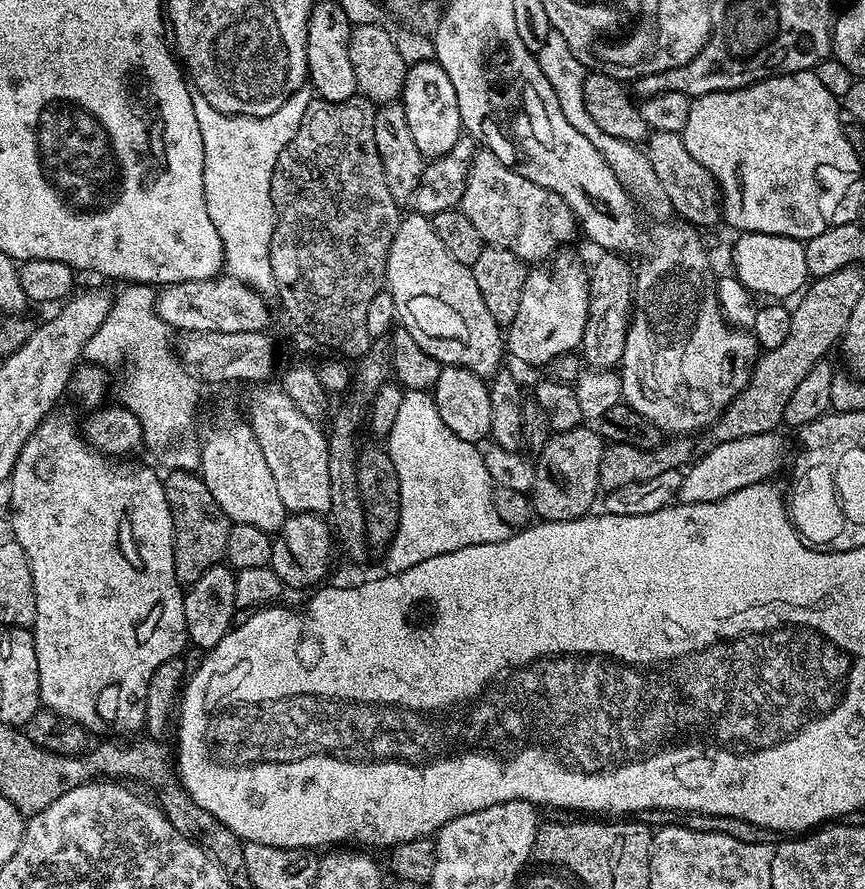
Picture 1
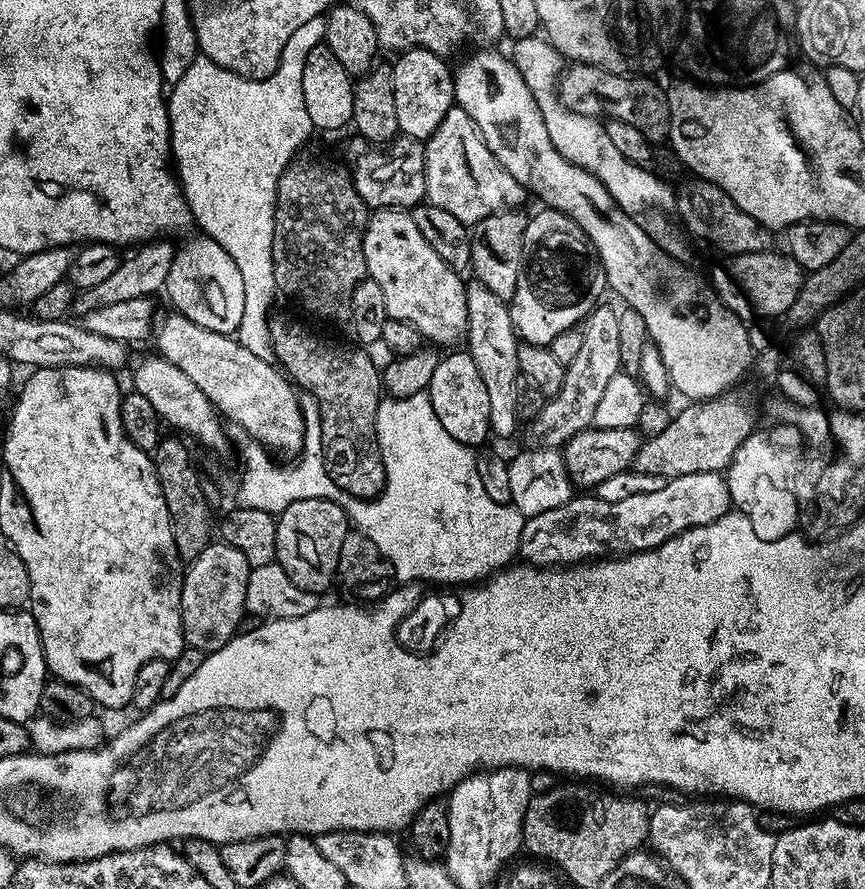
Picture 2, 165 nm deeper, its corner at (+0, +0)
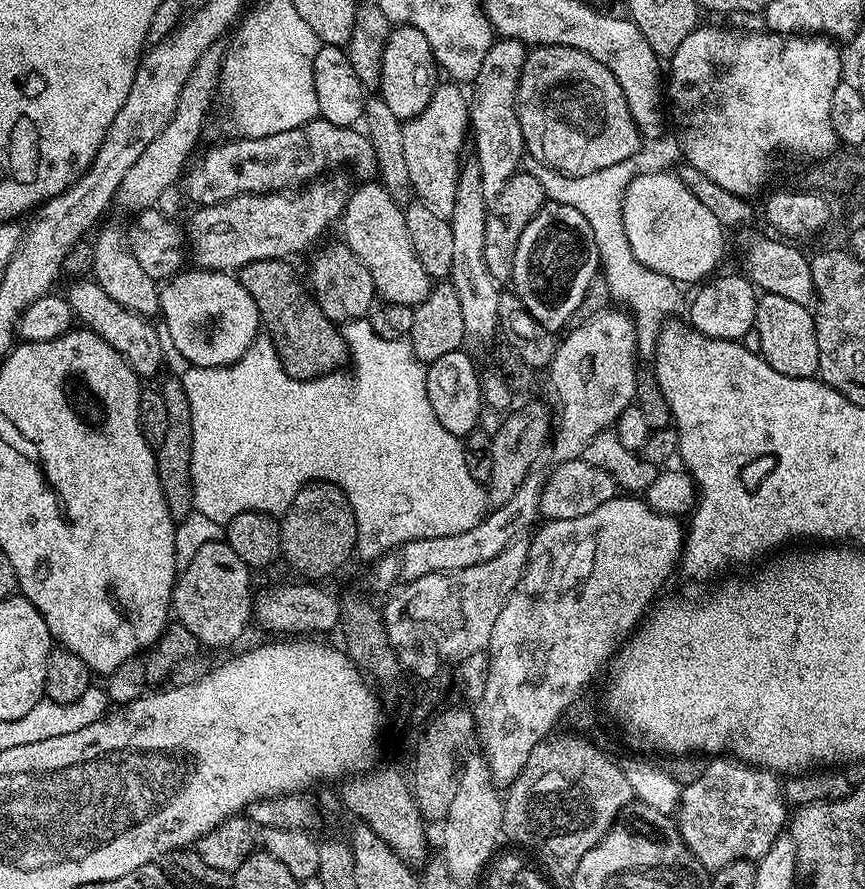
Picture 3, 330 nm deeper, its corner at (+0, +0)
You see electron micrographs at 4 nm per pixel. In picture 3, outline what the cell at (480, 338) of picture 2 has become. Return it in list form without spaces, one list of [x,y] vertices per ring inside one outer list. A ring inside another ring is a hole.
[[[468,162],[461,167],[460,176],[456,180],[456,205],[450,217],[454,234],[454,262],[450,283],[458,294],[458,302],[462,305],[462,322],[466,322],[466,330],[473,337],[497,335],[500,328],[498,316],[498,298],[501,285],[490,274],[486,267],[486,218],[489,201],[482,194],[482,178],[478,166]]]

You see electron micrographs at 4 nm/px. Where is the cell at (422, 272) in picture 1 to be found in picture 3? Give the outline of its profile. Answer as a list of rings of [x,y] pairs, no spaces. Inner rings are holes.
[[[364,182],[361,188],[353,187],[348,200],[344,204],[342,225],[344,224],[343,243],[360,261],[366,270],[370,270],[370,278],[376,287],[379,299],[389,300],[395,304],[418,305],[431,294],[434,281],[422,270],[422,262],[418,262],[418,254],[414,254],[414,242],[410,242],[410,230],[406,230],[406,218],[401,205],[396,204],[380,182]]]

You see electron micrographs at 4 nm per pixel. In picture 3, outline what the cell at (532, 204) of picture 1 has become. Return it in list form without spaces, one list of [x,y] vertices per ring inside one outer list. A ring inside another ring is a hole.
[[[437,83],[422,114],[403,125],[403,153],[410,170],[411,191],[419,203],[430,206],[434,214],[450,218],[456,205],[456,180],[460,176],[460,151],[470,136],[470,100],[459,83]]]

